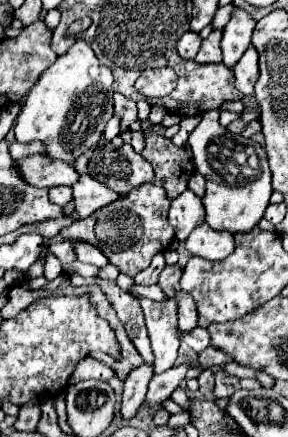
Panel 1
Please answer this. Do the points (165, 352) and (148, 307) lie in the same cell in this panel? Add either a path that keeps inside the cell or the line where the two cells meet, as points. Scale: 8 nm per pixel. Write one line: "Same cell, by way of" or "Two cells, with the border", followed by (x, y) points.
Same cell, by way of (151, 323)

